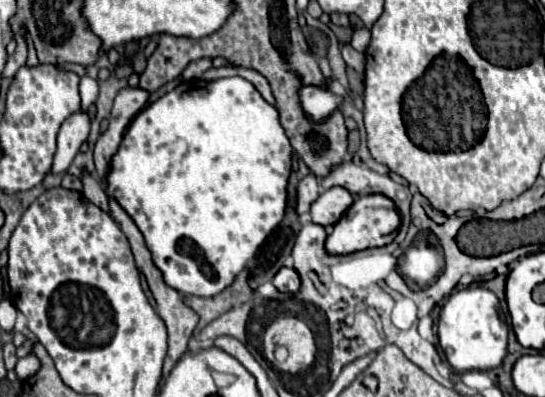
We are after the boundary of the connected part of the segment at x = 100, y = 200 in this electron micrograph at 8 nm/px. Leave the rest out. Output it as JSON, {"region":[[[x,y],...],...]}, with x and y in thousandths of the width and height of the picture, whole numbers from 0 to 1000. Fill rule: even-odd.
{"region":[[[152,428],[149,458],[152,458],[152,494],[163,499],[174,519],[185,519],[185,529],[200,534],[200,504],[196,504],[196,489],[193,489],[189,469],[182,463],[182,453],[167,448],[167,438],[160,428]]]}

